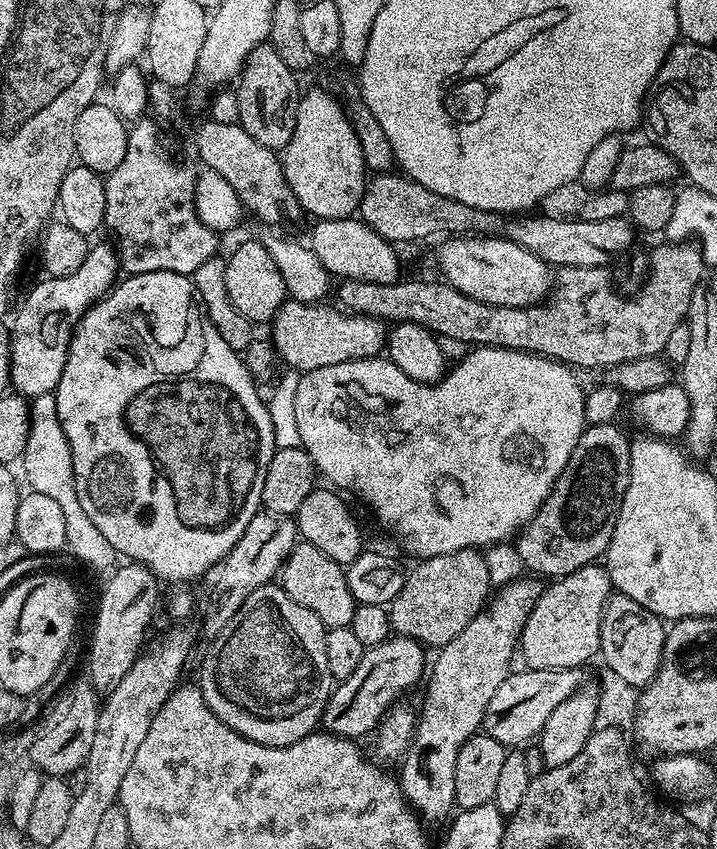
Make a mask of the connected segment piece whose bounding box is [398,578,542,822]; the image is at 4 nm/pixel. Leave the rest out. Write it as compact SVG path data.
M521 578L512 580L503 585L500 592L489 599L484 611L477 614L454 638L454 642L445 644L443 648L435 653L436 661L431 661L430 675L427 677L428 693L424 696L424 705L418 708L418 719L412 733L412 742L407 752L402 757L399 765L398 779L400 788L404 792L404 798L412 807L413 812L420 817L421 821L444 820L447 821L453 815L456 799L454 798L454 762L458 762L458 750L470 739L481 731L486 706L490 706L490 698L498 691L498 686L513 671L512 655L515 657L518 652L518 641L522 630L526 626L526 618L530 618L530 610L538 602L542 591L542 584L539 579Z

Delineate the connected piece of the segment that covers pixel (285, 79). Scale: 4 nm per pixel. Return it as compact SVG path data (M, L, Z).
M259 44L248 56L248 62L238 77L240 88L235 89L240 111L238 122L246 130L246 134L262 142L262 146L283 150L290 142L302 95L302 88L296 85L296 80L297 73L292 72L286 62L282 62L282 57L279 56L278 50L274 50L272 44Z

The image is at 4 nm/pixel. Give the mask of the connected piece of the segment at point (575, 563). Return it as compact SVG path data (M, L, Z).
M613 422L590 424L585 427L583 434L578 438L578 446L574 446L574 454L570 458L570 462L566 462L551 494L546 498L544 505L534 514L532 521L524 525L519 533L514 547L529 573L540 578L569 576L574 570L584 568L587 564L597 563L607 552L610 538L614 534L618 510L622 506L622 498L626 494L626 486L630 482L632 445L629 437L624 437L624 432L618 425L619 423Z

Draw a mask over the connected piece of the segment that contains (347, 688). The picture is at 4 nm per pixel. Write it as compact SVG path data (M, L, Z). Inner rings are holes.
M395 634L383 640L378 646L365 648L362 662L358 662L354 674L350 678L339 681L333 687L322 717L322 728L334 736L361 738L375 733L380 721L392 711L394 705L401 699L403 692L408 692L416 683L426 676L426 660L424 664L425 645L409 636Z

